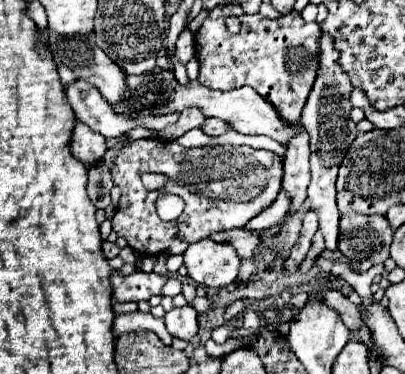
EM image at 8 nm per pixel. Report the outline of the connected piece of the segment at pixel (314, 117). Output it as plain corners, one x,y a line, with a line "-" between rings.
326,32
320,34
320,68
316,74
316,82
312,86
312,92
304,104
302,120
304,128
310,132
310,166
312,166
312,182
308,186
308,202
310,208
320,216
320,232
324,236
328,250
338,250
338,208
336,208
336,174
340,168
340,162
344,160
352,140
356,138
356,124
350,120
350,92
354,90
352,82
348,80
348,74
340,68
340,52
336,52
332,36

